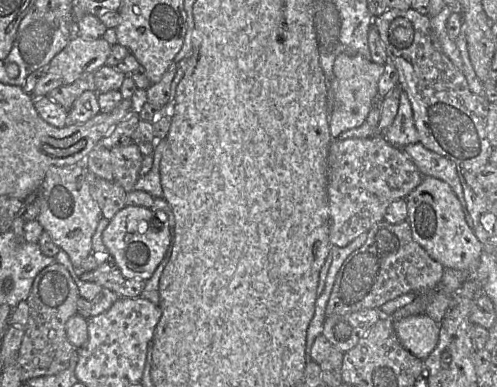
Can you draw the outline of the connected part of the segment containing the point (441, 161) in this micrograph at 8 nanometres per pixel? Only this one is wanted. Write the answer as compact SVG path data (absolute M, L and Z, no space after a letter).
M420 142L403 147L403 151L414 161L423 176L438 178L451 187L461 203L467 224L473 229L474 222L467 208L455 163L447 157L425 148Z

